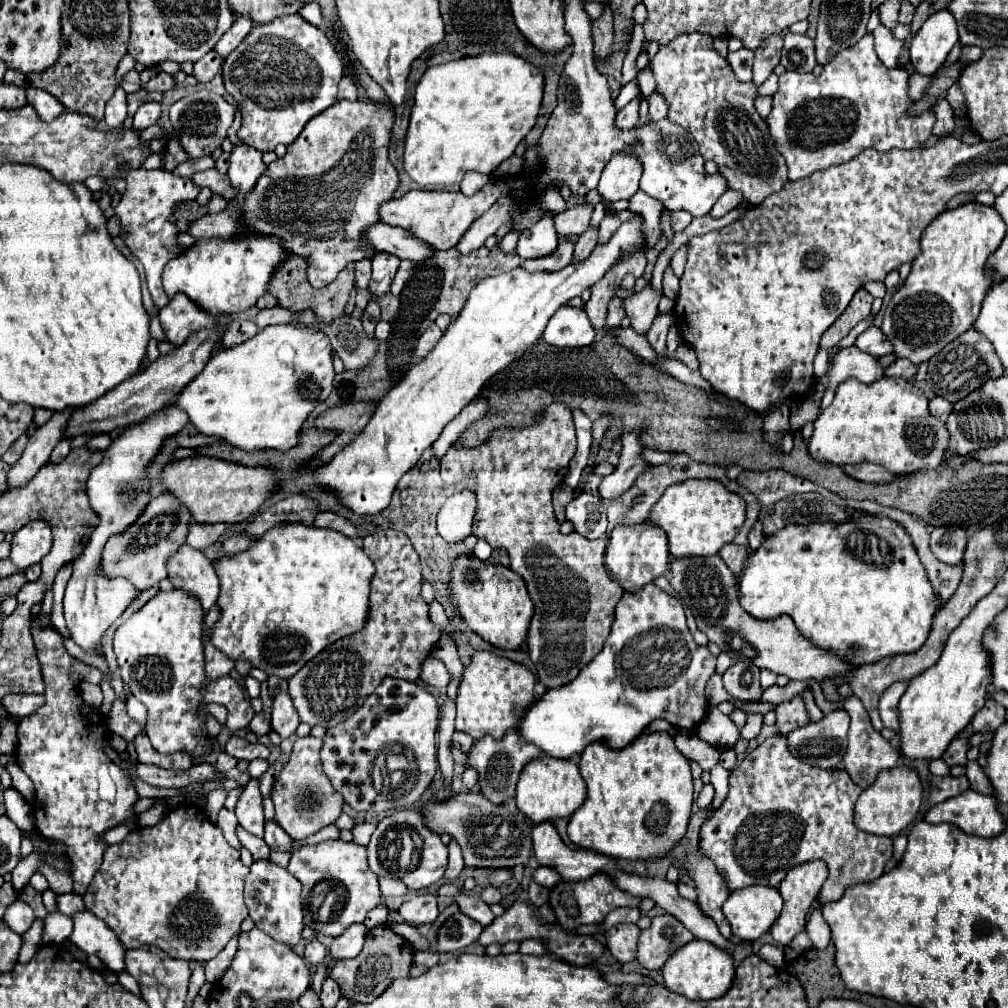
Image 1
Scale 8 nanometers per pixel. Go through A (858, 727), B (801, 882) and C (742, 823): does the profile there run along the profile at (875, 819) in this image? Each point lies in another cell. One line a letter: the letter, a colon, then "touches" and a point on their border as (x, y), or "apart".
A: touches (877, 775)
B: apart
C: touches (863, 829)

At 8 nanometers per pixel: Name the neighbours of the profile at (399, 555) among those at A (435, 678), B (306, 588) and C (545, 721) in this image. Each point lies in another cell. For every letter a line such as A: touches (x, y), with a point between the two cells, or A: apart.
A: touches (421, 664)
B: touches (365, 618)
C: apart

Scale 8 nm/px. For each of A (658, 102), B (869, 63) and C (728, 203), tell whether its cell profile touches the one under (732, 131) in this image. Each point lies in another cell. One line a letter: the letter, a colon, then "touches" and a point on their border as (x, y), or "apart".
A: touches (665, 101)
B: touches (776, 149)
C: touches (737, 191)

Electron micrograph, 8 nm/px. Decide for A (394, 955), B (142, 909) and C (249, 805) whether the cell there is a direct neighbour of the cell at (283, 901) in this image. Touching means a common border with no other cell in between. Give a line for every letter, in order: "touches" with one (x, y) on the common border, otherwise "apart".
A: apart
B: touches (243, 892)
C: apart

